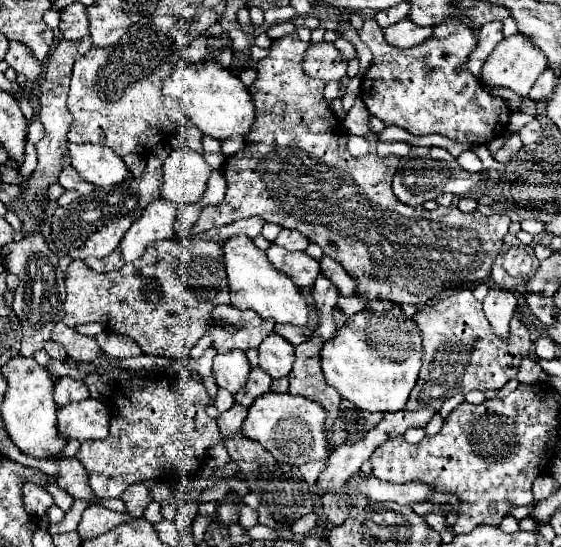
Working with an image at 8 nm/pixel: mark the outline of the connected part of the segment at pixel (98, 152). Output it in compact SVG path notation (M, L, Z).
M68 143L68 157L70 167L74 167L82 179L98 187L114 185L130 177L124 161L98 143Z

